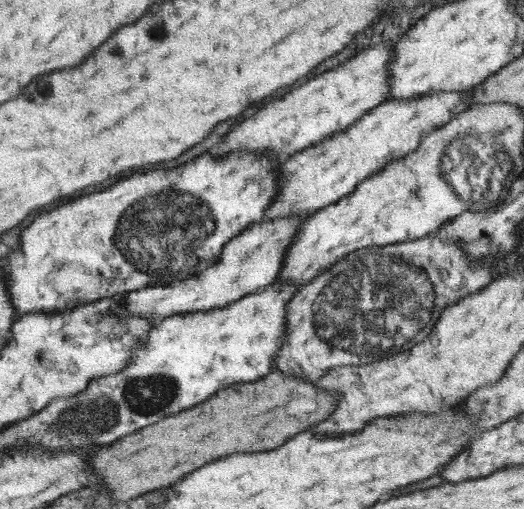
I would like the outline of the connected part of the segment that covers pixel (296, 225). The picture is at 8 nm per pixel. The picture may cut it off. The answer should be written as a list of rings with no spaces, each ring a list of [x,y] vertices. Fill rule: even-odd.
[[[309,216],[261,220],[250,225],[243,233],[237,234],[235,238],[232,238],[231,241],[225,244],[220,251],[219,257],[214,259],[213,264],[209,265],[205,271],[197,273],[189,279],[181,280],[180,282],[167,282],[162,285],[151,285],[141,290],[128,291],[124,294],[114,296],[114,299],[118,299],[124,307],[127,307],[130,315],[155,319],[156,321],[173,315],[189,313],[190,311],[209,311],[225,307],[229,303],[236,302],[238,299],[243,298],[244,295],[263,290],[265,286],[275,282],[276,275],[279,274],[282,269],[284,255],[287,254],[288,247],[295,242],[296,231],[300,230],[303,223],[307,221],[307,217]]]

